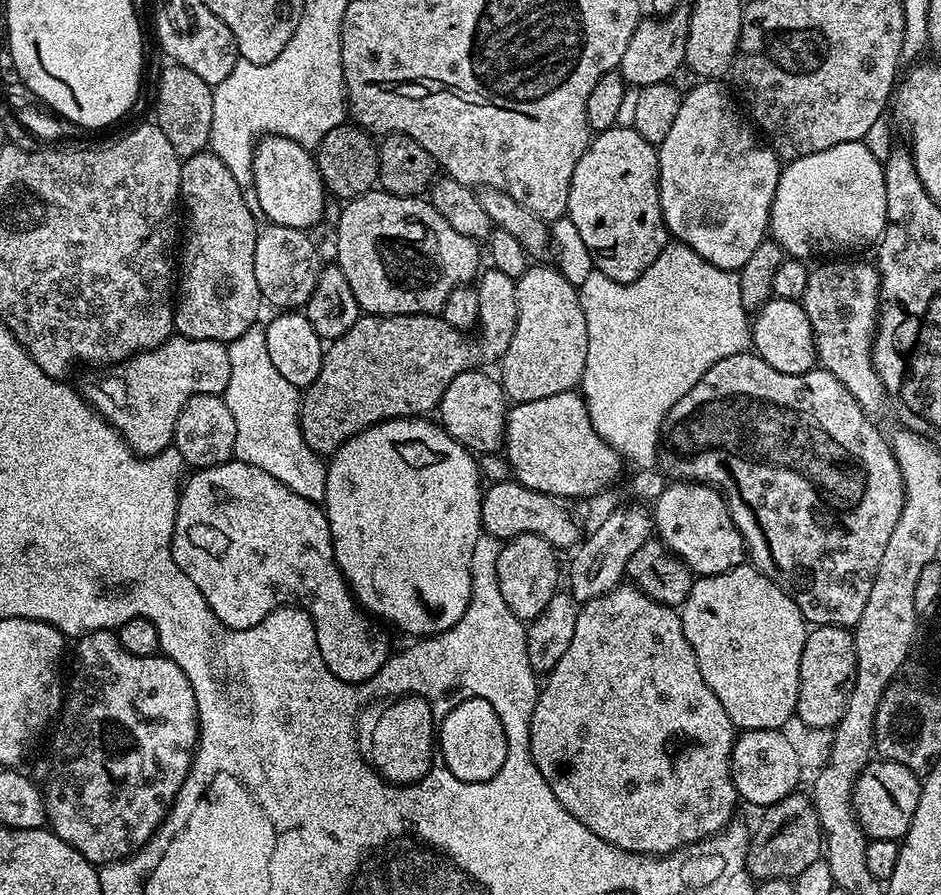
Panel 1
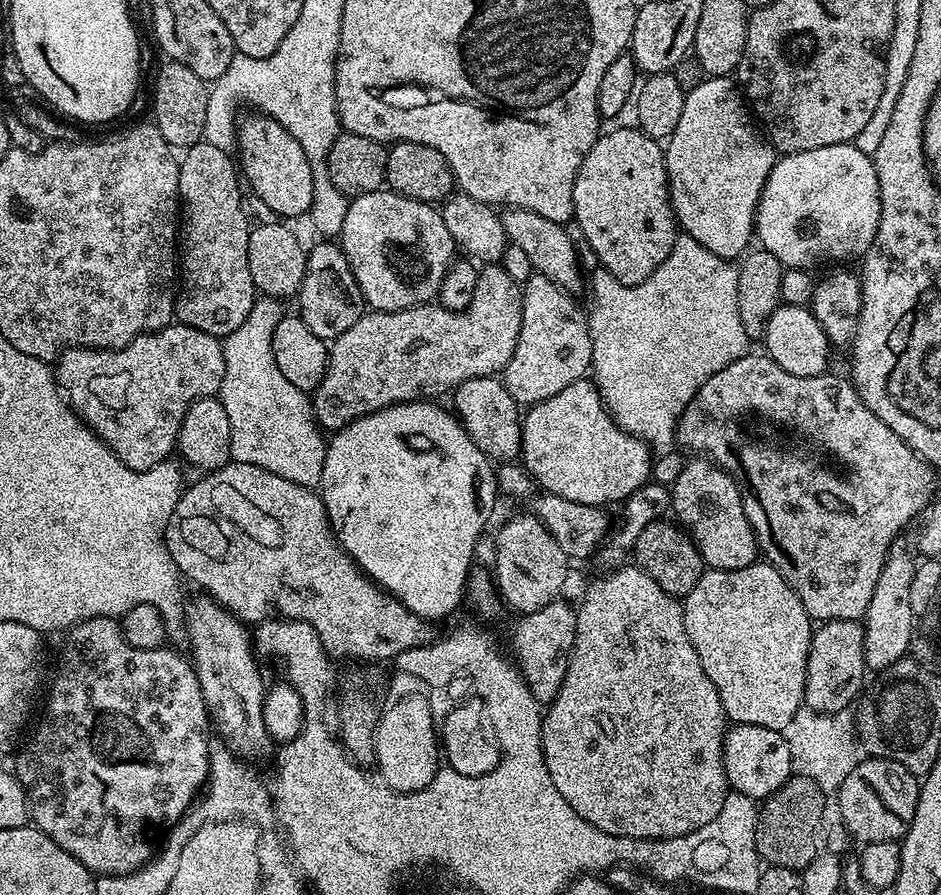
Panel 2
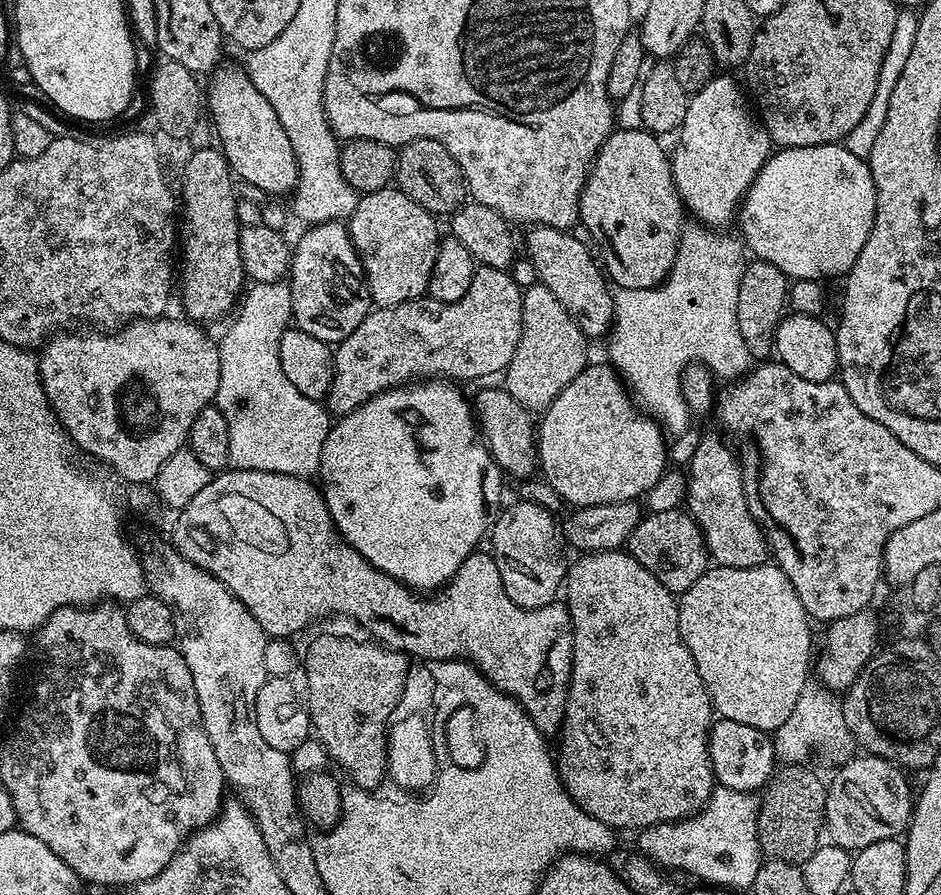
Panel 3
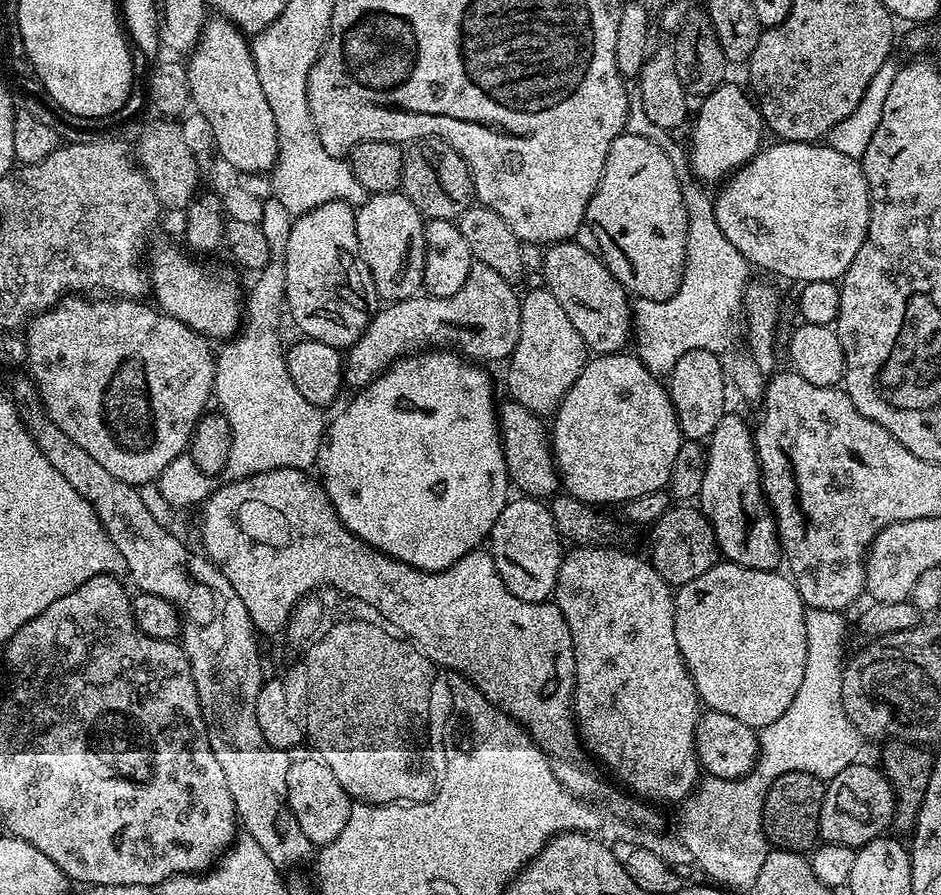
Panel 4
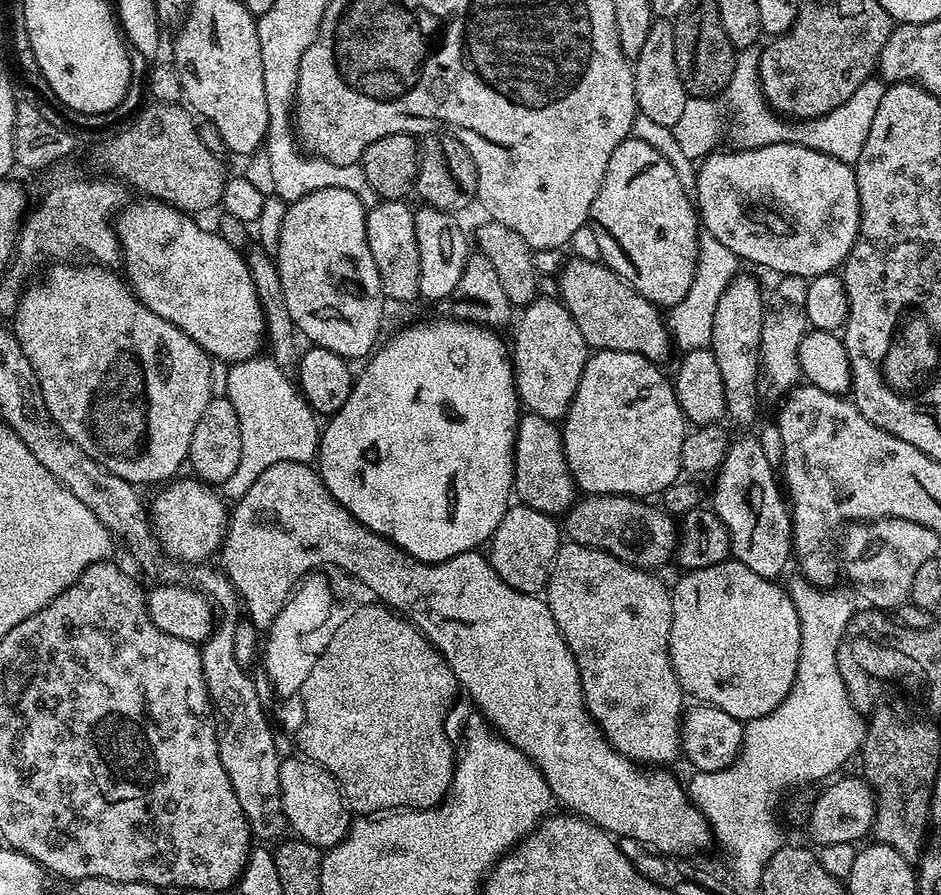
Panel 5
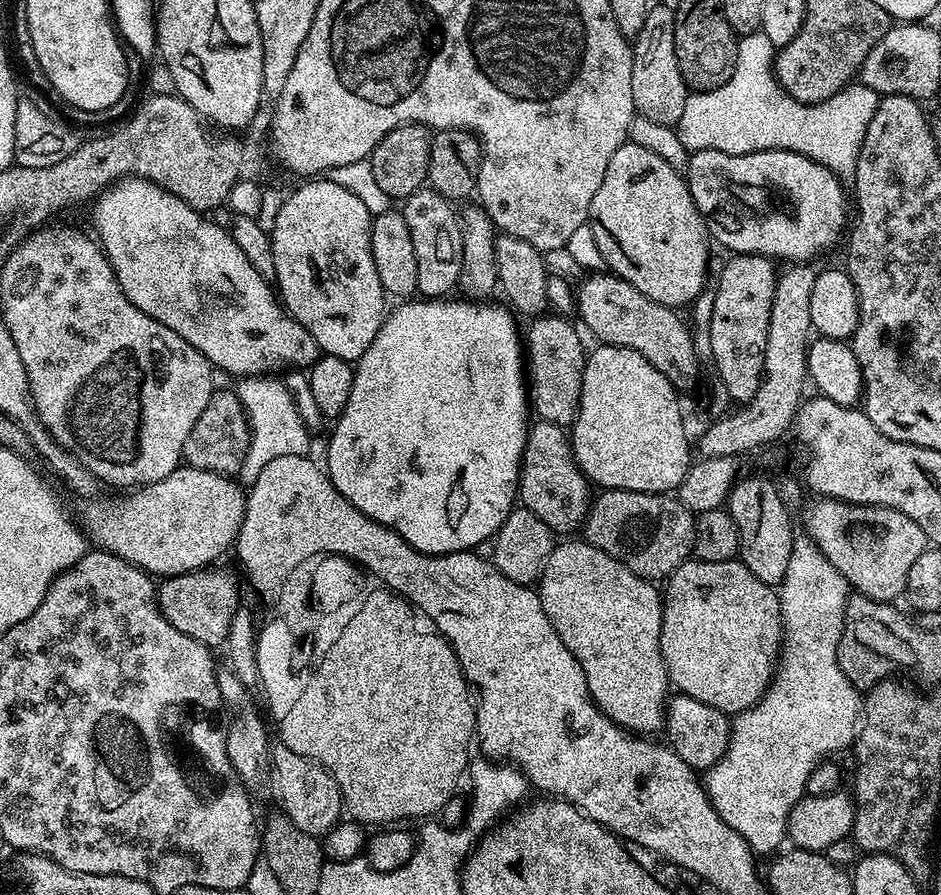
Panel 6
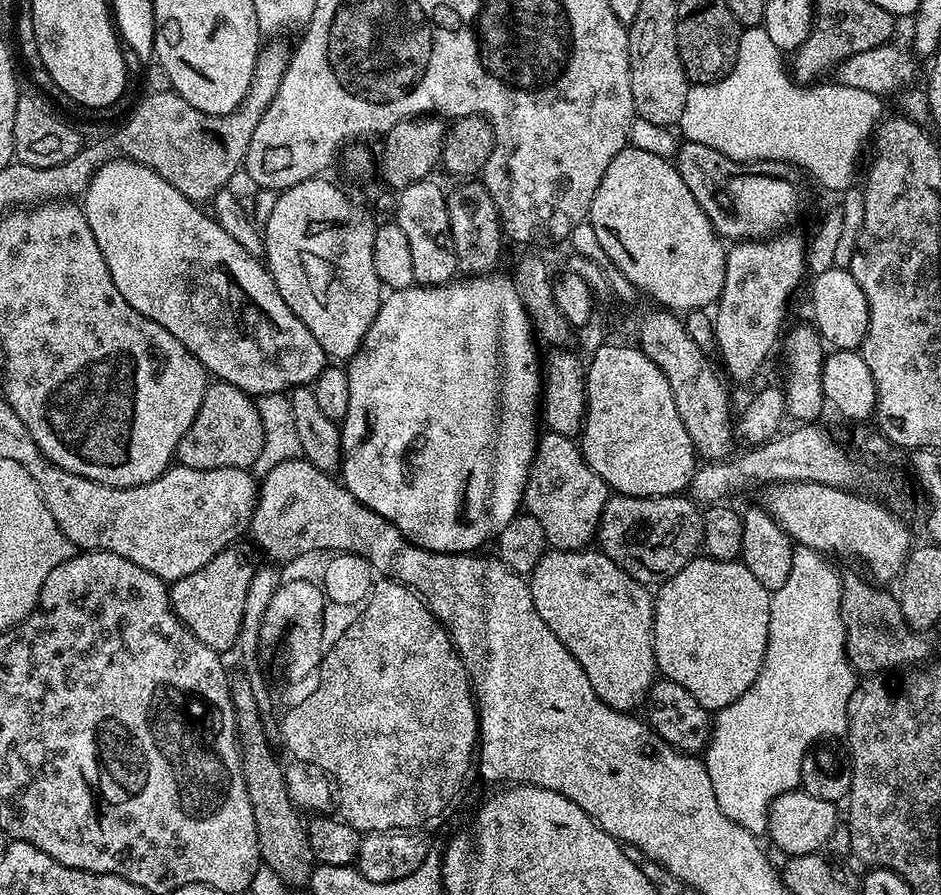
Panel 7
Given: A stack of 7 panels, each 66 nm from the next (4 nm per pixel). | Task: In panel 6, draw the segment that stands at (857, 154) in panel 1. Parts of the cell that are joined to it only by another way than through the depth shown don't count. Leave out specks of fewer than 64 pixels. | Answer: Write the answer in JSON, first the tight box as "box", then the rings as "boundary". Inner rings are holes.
{"box":[686,150,850,262],"boundary":[[[698,150],[689,155],[686,179],[698,210],[708,221],[709,237],[729,248],[729,253],[766,256],[776,262],[815,261],[823,248],[832,248],[839,240],[841,243],[845,235],[844,219],[850,216],[850,200],[844,197],[845,185],[840,177],[802,154],[762,150],[735,156],[722,154],[722,150]]]}

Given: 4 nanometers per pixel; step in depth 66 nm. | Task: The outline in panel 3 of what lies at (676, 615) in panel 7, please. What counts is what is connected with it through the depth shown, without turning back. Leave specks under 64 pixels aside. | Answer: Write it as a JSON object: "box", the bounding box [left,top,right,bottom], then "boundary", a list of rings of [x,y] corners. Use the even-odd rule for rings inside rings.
{"box":[678,562,814,733],"boundary":[[[775,562],[749,568],[712,566],[690,590],[679,593],[678,603],[680,637],[702,674],[715,715],[776,733],[794,714],[814,668],[813,625],[790,578]]]}

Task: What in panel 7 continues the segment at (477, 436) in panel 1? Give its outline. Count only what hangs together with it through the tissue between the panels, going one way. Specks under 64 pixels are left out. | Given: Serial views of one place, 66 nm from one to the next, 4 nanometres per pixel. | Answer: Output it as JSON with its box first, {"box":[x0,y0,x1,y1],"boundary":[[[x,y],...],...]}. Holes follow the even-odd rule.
{"box":[523,431,609,548],"boundary":[[[545,431],[537,439],[536,453],[524,487],[523,507],[527,515],[542,522],[552,548],[588,548],[596,540],[596,530],[600,527],[602,510],[609,495],[608,484],[590,470],[573,437]]]}

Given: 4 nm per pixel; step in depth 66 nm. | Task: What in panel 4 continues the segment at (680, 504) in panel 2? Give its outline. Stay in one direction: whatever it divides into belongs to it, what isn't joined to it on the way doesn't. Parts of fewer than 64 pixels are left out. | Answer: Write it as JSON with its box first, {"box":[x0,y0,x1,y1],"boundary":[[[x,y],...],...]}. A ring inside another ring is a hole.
{"box":[698,415,781,572],"boundary":[[[724,415],[706,440],[698,507],[714,526],[716,544],[727,563],[767,572],[781,567],[780,535],[776,531],[776,517],[768,507],[768,497],[764,494],[754,428],[740,416]]]}

